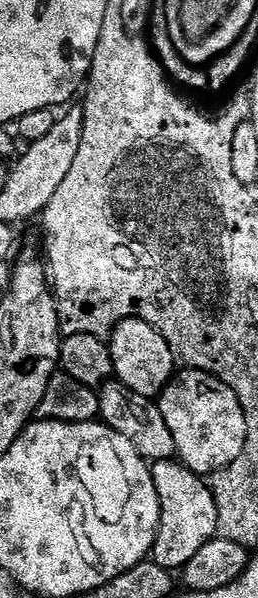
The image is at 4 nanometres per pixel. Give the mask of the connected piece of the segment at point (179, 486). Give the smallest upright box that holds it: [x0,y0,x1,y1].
[150,459,217,572]

